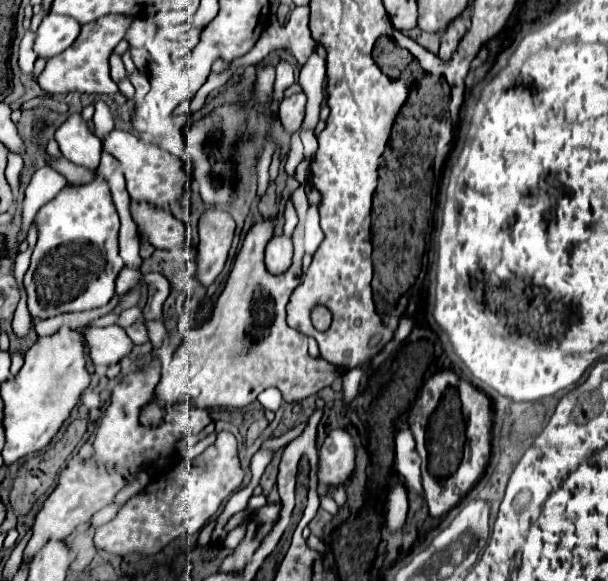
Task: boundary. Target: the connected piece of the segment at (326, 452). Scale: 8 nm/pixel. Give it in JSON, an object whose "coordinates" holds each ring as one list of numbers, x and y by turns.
{"coordinates":[[344,429,328,433,320,449,318,495,328,495,328,485,344,485,354,471,354,441]]}

